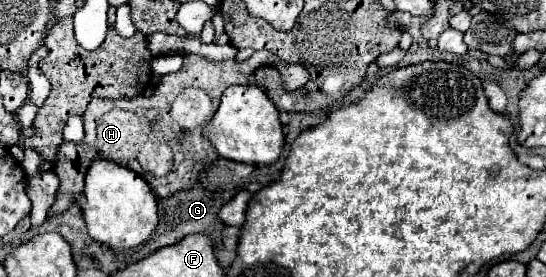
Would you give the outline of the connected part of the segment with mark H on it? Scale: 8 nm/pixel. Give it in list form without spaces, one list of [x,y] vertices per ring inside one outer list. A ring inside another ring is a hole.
[[[262,49],[255,51],[247,60],[224,60],[210,62],[196,54],[184,56],[184,76],[182,68],[174,74],[162,76],[150,98],[118,98],[118,100],[102,100],[94,98],[84,112],[84,128],[86,136],[82,142],[64,142],[58,150],[58,172],[60,186],[56,192],[56,200],[48,210],[48,218],[60,216],[72,202],[76,202],[78,194],[84,192],[84,176],[94,160],[112,160],[136,174],[140,174],[154,190],[158,198],[168,198],[176,192],[192,188],[200,172],[204,172],[210,164],[214,164],[220,156],[212,142],[202,136],[204,126],[214,116],[220,104],[220,94],[230,84],[248,84],[250,75],[264,65],[273,65],[280,69],[283,87],[286,90],[297,90],[308,82],[308,72],[300,64],[282,64],[274,54]]]

